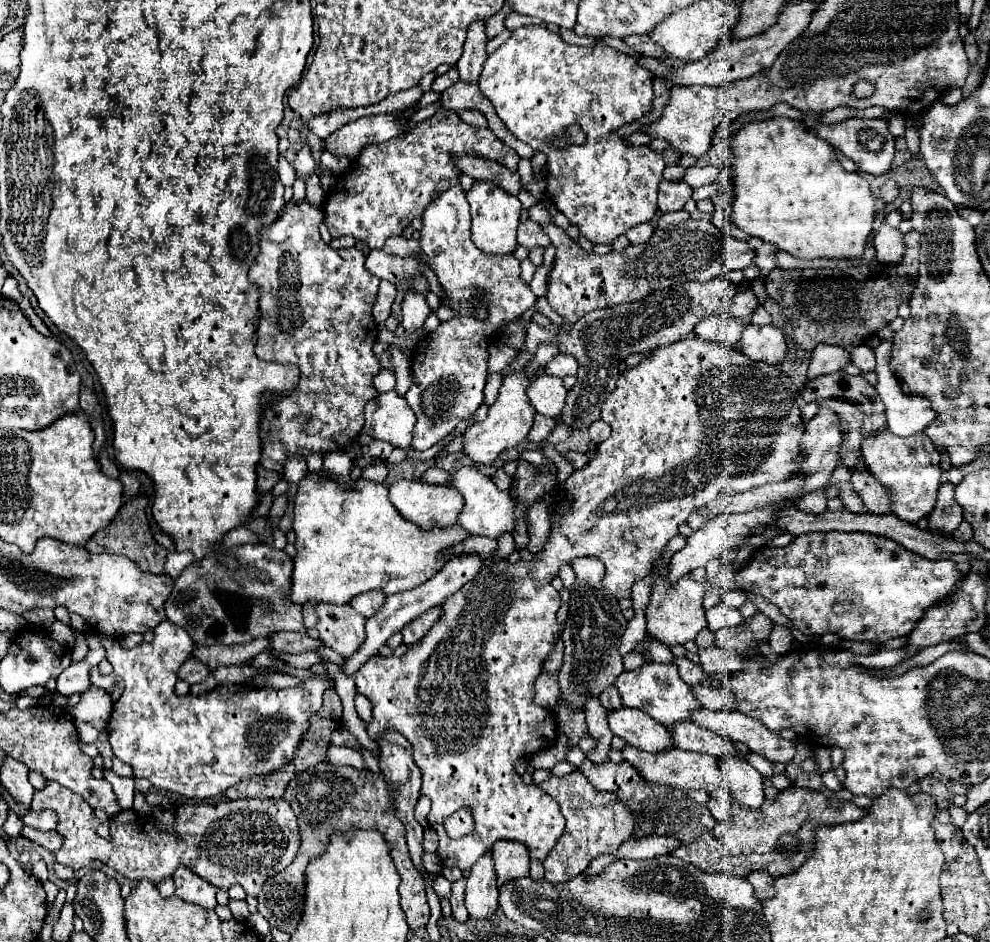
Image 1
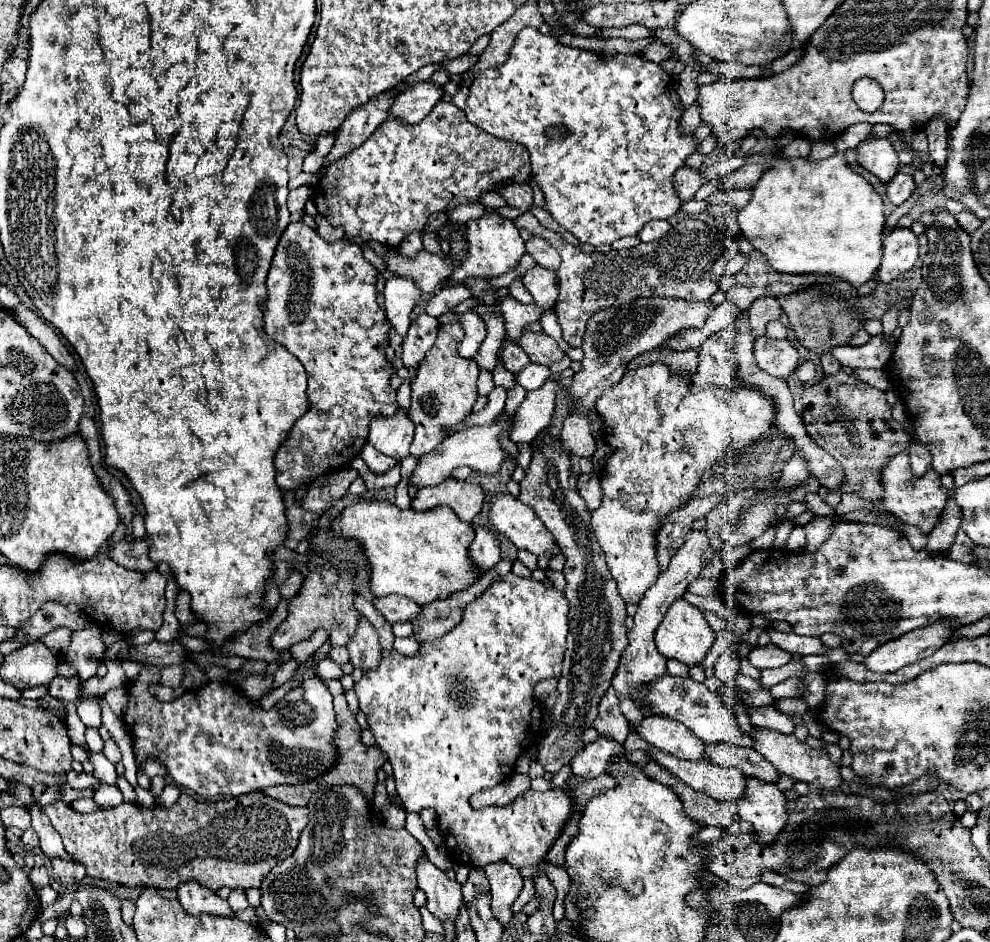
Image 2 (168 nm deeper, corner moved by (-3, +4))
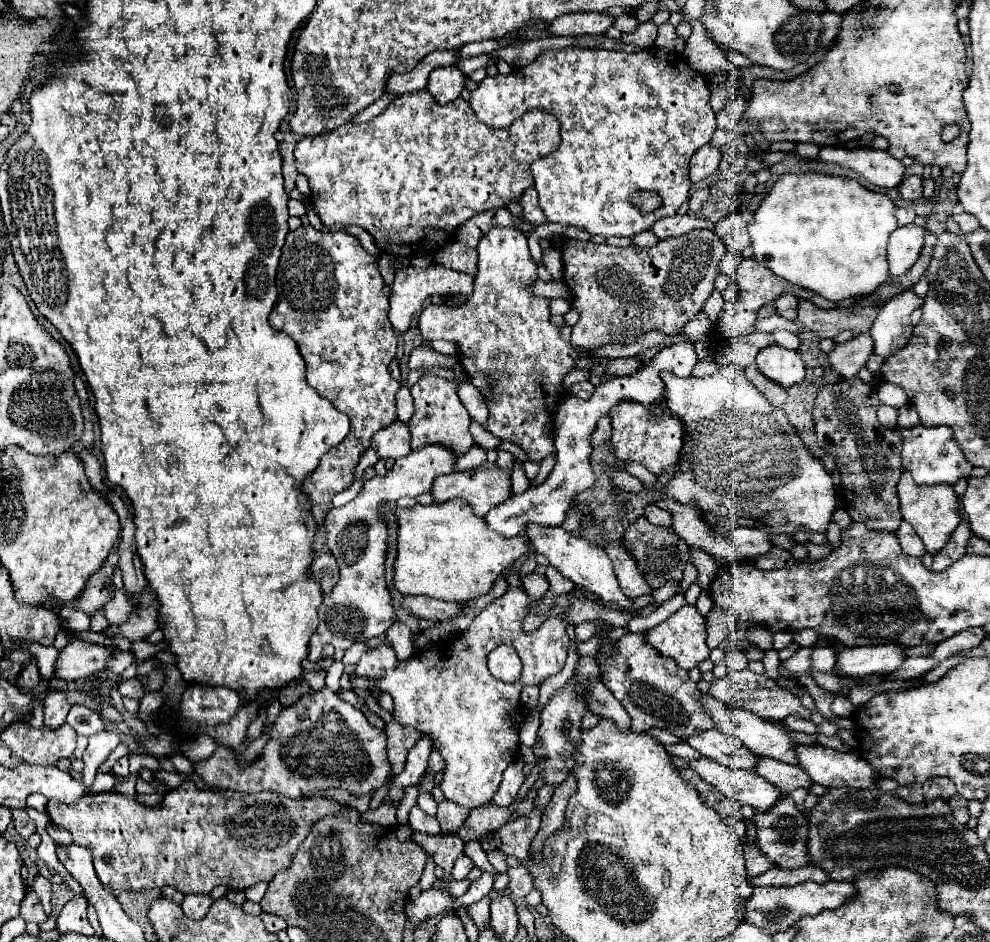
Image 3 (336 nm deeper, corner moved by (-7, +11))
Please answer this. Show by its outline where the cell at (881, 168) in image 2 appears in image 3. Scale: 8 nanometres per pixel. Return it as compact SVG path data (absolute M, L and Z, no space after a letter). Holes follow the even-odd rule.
M822 146L819 158L825 162L847 166L865 176L873 186L885 190L897 188L905 176L905 166L881 150L869 150L869 148L849 150L842 146Z

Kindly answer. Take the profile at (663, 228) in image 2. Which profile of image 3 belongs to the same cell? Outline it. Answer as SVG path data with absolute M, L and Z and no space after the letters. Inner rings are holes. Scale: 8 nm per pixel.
M675 214L675 216L665 216L661 220L657 220L657 224L653 226L653 232L659 240L667 240L673 236L683 236L695 228L707 228L713 230L713 222L705 220L705 218L693 218L689 214Z

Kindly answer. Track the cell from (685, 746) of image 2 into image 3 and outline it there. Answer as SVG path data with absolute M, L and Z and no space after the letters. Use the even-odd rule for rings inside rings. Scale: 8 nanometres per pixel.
M717 730L695 732L689 738L689 744L699 750L705 758L711 758L727 768L757 772L757 756L749 748L745 748L745 744L735 736L727 736Z

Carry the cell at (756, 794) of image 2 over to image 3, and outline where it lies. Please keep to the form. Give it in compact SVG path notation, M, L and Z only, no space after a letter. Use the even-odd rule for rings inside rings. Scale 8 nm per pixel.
M785 796L785 800L781 804L777 804L777 808L773 808L773 812L763 812L763 814L755 812L755 828L757 828L757 848L777 868L795 870L795 868L801 868L801 866L809 864L807 820L801 812L797 812L797 808L795 808L795 804L789 796Z

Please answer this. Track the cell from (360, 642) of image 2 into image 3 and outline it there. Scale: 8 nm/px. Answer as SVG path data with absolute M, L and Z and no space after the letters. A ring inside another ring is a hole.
M381 646L375 650L369 650L367 654L361 656L357 668L355 668L355 676L365 678L365 680L379 680L385 678L385 674L389 670L393 670L399 664L395 652L389 646Z

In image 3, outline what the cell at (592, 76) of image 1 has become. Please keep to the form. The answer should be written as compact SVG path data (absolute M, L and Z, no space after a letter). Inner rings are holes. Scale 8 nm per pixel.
M563 48L547 50L529 66L517 68L509 76L487 76L475 92L471 106L477 118L491 128L503 128L521 118L527 110L545 108L561 122L561 146L549 156L531 164L539 204L549 222L563 226L579 226L589 234L627 236L651 230L663 216L673 216L687 202L691 180L689 160L715 132L715 112L709 106L709 86L701 72L693 70L683 58L661 48L621 52L621 50L587 50ZM637 190L655 190L663 196L663 206L657 212L641 214L631 204L631 194Z

